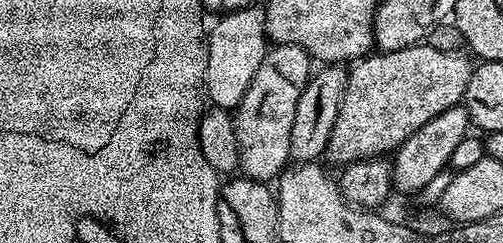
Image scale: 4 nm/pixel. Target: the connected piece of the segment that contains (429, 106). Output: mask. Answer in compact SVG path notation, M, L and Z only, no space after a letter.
M427 45L397 51L380 51L359 60L348 71L346 93L340 102L338 121L334 121L334 133L330 133L327 158L332 158L334 162L340 163L339 165L347 165L359 159L374 159L395 152L411 134L421 129L422 125L463 100L473 66L473 60L459 50L439 51Z

